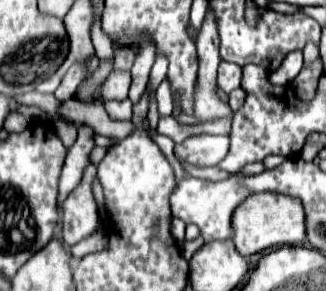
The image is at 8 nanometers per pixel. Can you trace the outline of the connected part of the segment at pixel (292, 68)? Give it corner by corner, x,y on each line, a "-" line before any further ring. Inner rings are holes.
291,52
283,64
269,74
269,82
275,86
289,86
303,68
303,52

